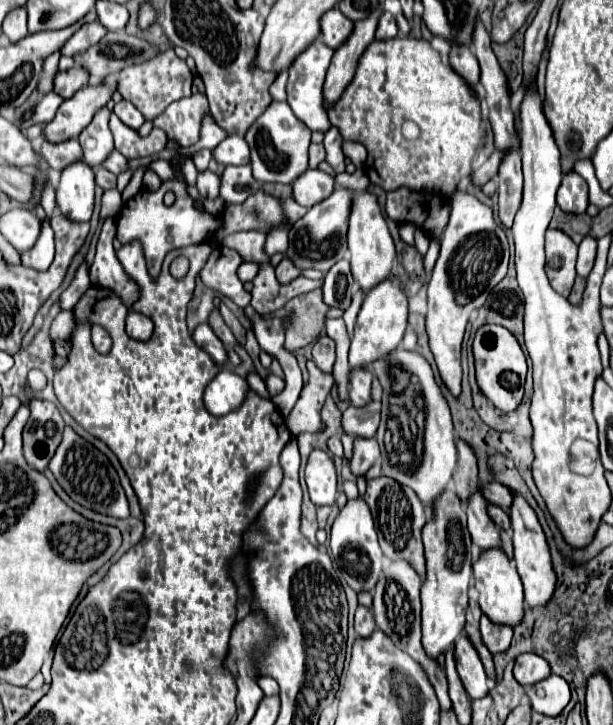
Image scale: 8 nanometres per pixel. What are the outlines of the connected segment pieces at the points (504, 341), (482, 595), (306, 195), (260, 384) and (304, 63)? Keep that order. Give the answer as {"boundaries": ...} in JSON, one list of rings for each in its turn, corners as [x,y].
{"boundaries":[[[[482,325],[476,331],[474,343],[472,343],[472,353],[474,353],[474,365],[476,365],[476,383],[478,383],[480,391],[486,395],[488,401],[494,403],[496,409],[514,411],[522,401],[524,389],[508,391],[498,383],[498,377],[504,371],[514,371],[520,375],[520,379],[526,377],[526,359],[524,359],[524,353],[522,353],[516,337],[508,329],[504,329],[502,325]]],[[[490,549],[480,555],[480,559],[474,563],[474,587],[478,591],[478,605],[482,613],[496,625],[508,625],[516,627],[522,623],[524,615],[524,593],[520,575],[510,567],[508,557],[502,549]]],[[[306,169],[294,183],[292,183],[292,193],[296,203],[302,207],[312,207],[318,201],[326,199],[334,191],[334,179],[320,171],[320,169]]],[[[249,373],[246,380],[250,388],[256,391],[258,395],[260,395],[261,397],[264,397],[265,399],[271,400],[271,396],[268,390],[266,389],[266,385],[263,379],[257,373]]],[[[316,39],[288,67],[288,71],[290,71],[290,79],[288,79],[288,87],[286,87],[286,91],[288,91],[288,105],[292,107],[294,115],[298,119],[302,119],[312,131],[322,131],[322,133],[326,133],[330,129],[330,121],[328,121],[326,109],[322,105],[322,85],[324,85],[324,75],[326,75],[326,69],[330,65],[332,55],[334,55],[334,49],[326,47],[322,43],[322,39]]]]}

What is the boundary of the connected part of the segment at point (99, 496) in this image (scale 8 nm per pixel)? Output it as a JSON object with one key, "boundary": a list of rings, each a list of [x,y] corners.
{"boundary":[[[66,425],[62,443],[58,445],[54,457],[50,459],[48,469],[52,471],[52,475],[56,477],[60,487],[76,503],[80,503],[82,507],[88,507],[88,509],[92,509],[96,513],[102,513],[102,515],[108,515],[108,517],[116,517],[116,519],[130,517],[128,499],[126,499],[126,493],[124,493],[124,489],[120,485],[116,469],[112,467],[112,463],[108,461],[108,457],[102,451],[98,451],[92,443],[82,439],[72,427]]]}

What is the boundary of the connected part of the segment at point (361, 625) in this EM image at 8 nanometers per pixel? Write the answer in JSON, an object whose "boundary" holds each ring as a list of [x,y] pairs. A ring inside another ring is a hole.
{"boundary":[[[358,607],[358,611],[356,611],[356,617],[354,617],[354,619],[356,619],[356,621],[354,621],[354,627],[356,627],[358,637],[362,637],[362,639],[370,637],[370,635],[372,635],[372,631],[374,631],[374,627],[376,627],[374,617],[372,617],[372,611],[370,611],[370,609],[366,609],[366,607]]]}

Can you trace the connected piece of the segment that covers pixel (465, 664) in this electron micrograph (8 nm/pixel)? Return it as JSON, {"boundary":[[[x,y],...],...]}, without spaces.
{"boundary":[[[460,635],[454,643],[454,657],[458,675],[462,679],[462,685],[470,699],[482,699],[488,695],[488,679],[482,667],[482,661],[472,647],[470,639],[466,635]]]}

